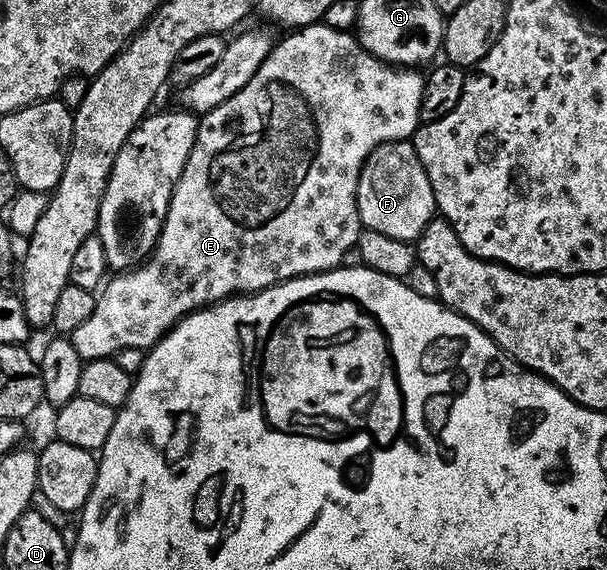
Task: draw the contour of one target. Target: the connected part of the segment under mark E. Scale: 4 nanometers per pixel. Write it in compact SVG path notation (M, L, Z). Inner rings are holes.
M320 21L309 27L292 30L283 40L276 42L271 48L269 57L249 77L247 84L229 101L217 105L211 111L202 112L199 128L193 149L185 161L185 169L181 169L181 177L175 183L175 192L171 194L167 216L159 234L159 240L151 254L138 267L115 273L102 284L95 300L93 313L89 313L77 329L69 332L71 344L84 361L88 359L106 359L118 356L118 351L127 351L130 347L150 349L162 335L166 335L179 320L184 319L191 311L200 307L209 307L221 299L230 299L233 295L250 295L253 291L264 291L278 283L296 279L302 275L315 275L318 271L332 271L340 266L347 254L356 250L359 242L361 224L357 213L357 181L359 173L369 153L383 143L396 143L399 139L410 140L415 130L421 126L419 110L421 109L421 93L423 92L422 74L410 67L395 66L369 53L351 31L338 31Z

